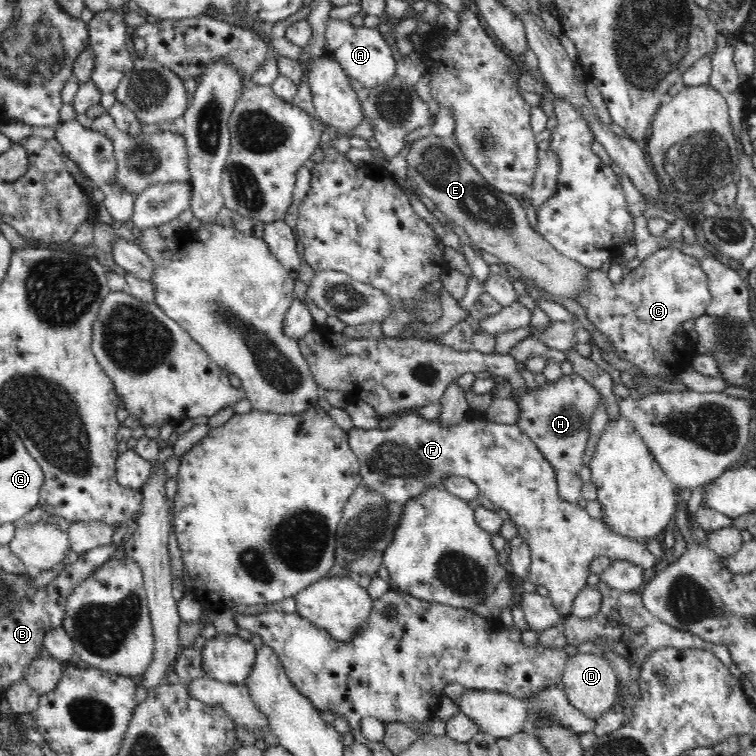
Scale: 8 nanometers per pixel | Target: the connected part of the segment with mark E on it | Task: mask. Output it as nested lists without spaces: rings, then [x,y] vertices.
[[[436,137],[415,140],[407,154],[407,176],[412,177],[424,196],[437,205],[437,208],[446,214],[449,223],[462,226],[468,234],[471,244],[489,252],[493,257],[498,257],[502,263],[509,263],[529,280],[533,280],[538,288],[568,300],[575,300],[581,306],[582,300],[586,301],[591,293],[590,267],[562,254],[551,242],[548,242],[542,234],[532,228],[528,223],[525,209],[525,198],[516,194],[510,194],[498,190],[488,184],[486,179],[472,166],[459,152],[458,143],[452,137]]]

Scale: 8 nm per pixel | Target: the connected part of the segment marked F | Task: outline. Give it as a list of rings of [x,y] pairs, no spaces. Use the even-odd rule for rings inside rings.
[[[475,409],[468,410],[460,419],[445,422],[441,415],[427,420],[415,410],[400,413],[394,419],[395,423],[387,428],[354,428],[349,432],[349,445],[356,453],[360,463],[360,473],[363,482],[374,491],[384,493],[386,499],[405,505],[417,501],[422,494],[430,490],[445,489],[446,480],[450,478],[468,478],[480,487],[480,493],[494,505],[508,512],[509,518],[516,523],[519,536],[528,542],[530,566],[526,576],[520,580],[544,586],[550,593],[551,602],[561,617],[573,614],[573,604],[578,592],[586,584],[592,574],[592,562],[596,557],[607,556],[613,561],[629,560],[649,569],[655,564],[655,556],[648,550],[647,544],[629,535],[618,534],[610,524],[603,519],[595,519],[588,515],[584,506],[570,503],[559,492],[556,470],[550,460],[538,448],[519,423],[498,422],[487,414]]]

